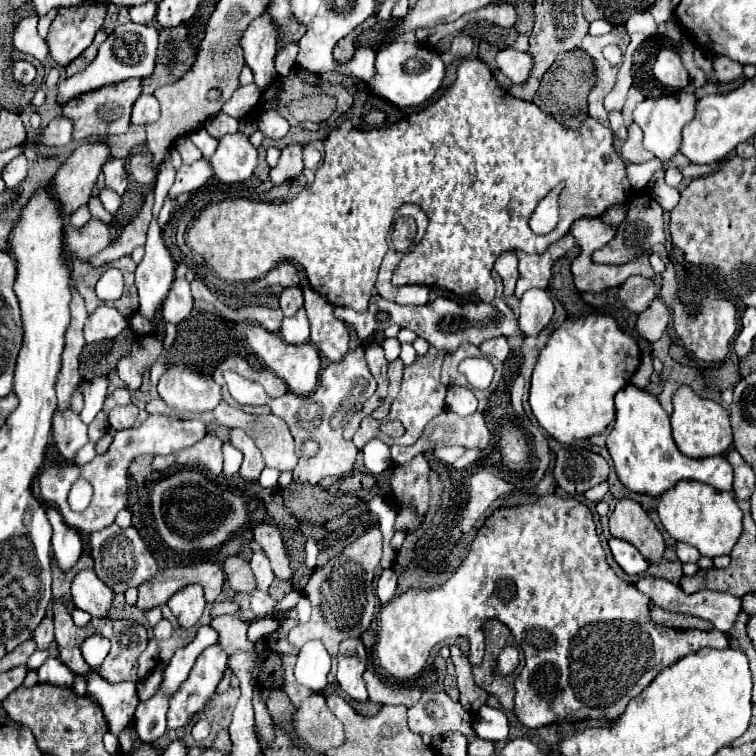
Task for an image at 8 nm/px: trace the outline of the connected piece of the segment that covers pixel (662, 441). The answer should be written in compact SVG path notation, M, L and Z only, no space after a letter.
M629 384L615 396L615 426L607 438L619 480L633 492L659 498L681 480L697 480L717 490L731 490L733 468L725 456L709 456L693 460L683 456L671 436L671 424L667 412L661 408L657 396Z

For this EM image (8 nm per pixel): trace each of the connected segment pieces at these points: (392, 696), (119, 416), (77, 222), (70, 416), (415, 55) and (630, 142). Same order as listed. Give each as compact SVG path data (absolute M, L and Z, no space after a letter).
M371 670L363 674L363 680L369 690L369 700L377 704L403 704L411 708L417 698L421 698L419 688L409 688L409 686L387 686L379 676L375 676Z
M127 404L127 406L115 406L109 410L109 424L113 430L125 430L131 428L137 420L137 406Z
M81 206L79 210L75 210L75 214L69 216L69 222L73 222L73 226L85 226L89 220L91 220L91 214L87 206Z
M71 408L55 412L53 424L51 424L51 436L57 450L69 462L75 458L75 452L89 442L87 426L81 422L79 414L73 412Z
M393 42L377 50L375 76L371 78L369 84L385 100L393 102L399 108L407 108L407 106L419 106L427 98L431 98L439 90L443 82L443 74L445 74L445 66L435 50L425 48L421 44Z
M635 122L629 126L629 136L621 148L621 158L625 162L633 162L633 164L653 158L653 154L649 154L649 150L643 148L643 132L641 132L639 124L635 124Z

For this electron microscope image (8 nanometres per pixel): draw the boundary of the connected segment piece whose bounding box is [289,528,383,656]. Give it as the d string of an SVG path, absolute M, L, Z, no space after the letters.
M369 528L361 538L345 546L323 568L317 568L305 586L305 596L311 600L311 618L303 626L295 626L289 632L289 642L301 648L309 640L321 640L331 656L337 654L339 642L345 638L359 638L371 624L375 614L375 570L381 560L381 530Z

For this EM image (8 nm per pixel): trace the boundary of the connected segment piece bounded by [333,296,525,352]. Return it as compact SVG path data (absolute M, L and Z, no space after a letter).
M373 296L369 302L369 308L365 312L355 312L353 308L341 308L337 306L333 314L343 320L345 324L353 326L357 330L359 338L371 336L377 328L387 328L391 324L397 324L399 328L413 330L419 338L425 338L431 346L445 348L449 352L455 352L461 342L471 342L471 344L481 344L487 338L495 336L525 336L523 330L519 328L517 316L513 310L505 304L503 298L495 298L491 304L485 302L461 302L455 298L437 298L431 304L423 306L403 306L397 302L389 302L381 296Z

